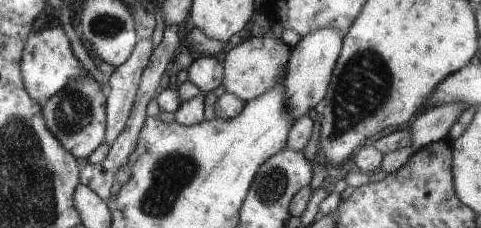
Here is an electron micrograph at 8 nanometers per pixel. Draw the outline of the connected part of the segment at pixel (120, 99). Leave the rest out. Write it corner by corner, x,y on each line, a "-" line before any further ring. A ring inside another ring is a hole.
151,39
134,44
128,59
116,66
107,76
110,92
105,101
105,133
103,141
110,145
122,131
129,116
141,73
149,62
152,51

